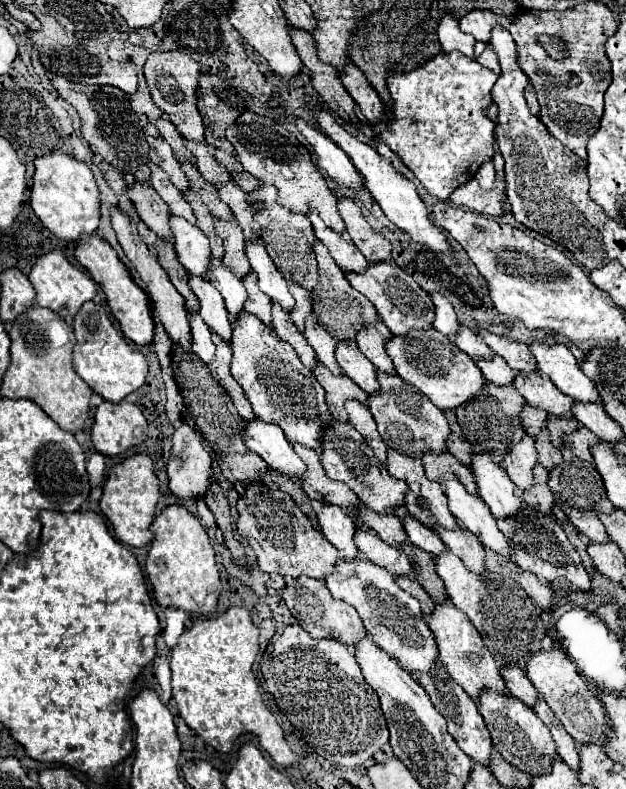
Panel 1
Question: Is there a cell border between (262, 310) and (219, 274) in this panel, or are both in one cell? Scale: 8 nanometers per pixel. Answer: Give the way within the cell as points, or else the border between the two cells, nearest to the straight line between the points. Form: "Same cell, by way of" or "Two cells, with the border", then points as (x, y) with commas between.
Two cells, with the border (243, 281), (243, 285), (245, 286), (245, 289), (248, 293), (248, 301), (245, 303), (244, 306), (245, 311)

